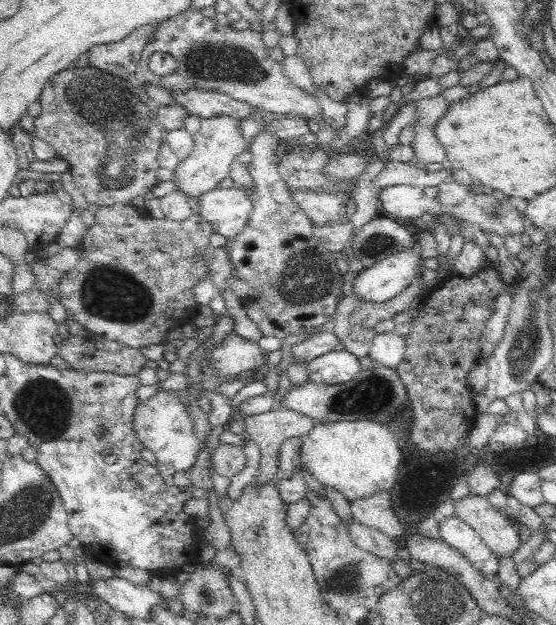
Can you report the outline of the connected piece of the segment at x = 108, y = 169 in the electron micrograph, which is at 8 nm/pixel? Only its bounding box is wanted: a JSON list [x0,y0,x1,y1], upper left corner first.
[34,67,164,206]

